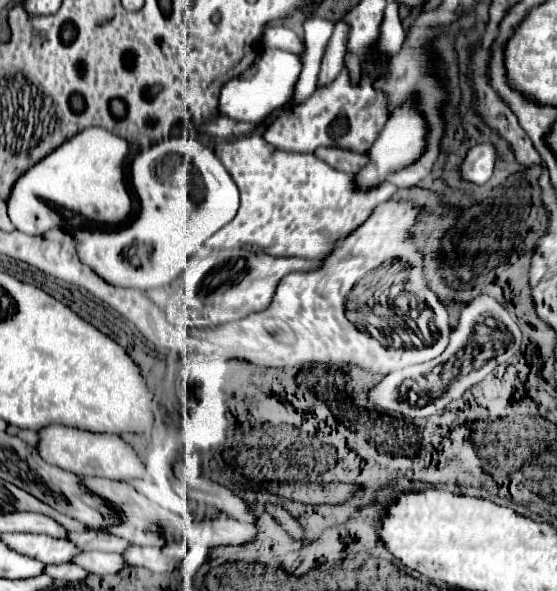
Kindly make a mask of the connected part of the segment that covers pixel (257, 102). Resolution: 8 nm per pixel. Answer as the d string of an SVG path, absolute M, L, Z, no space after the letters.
M264 49L248 71L238 75L236 79L230 79L222 87L220 99L218 99L220 115L246 121L246 123L264 121L274 109L286 105L292 99L294 85L298 81L300 71L302 71L302 63L296 53L290 53L284 49Z

